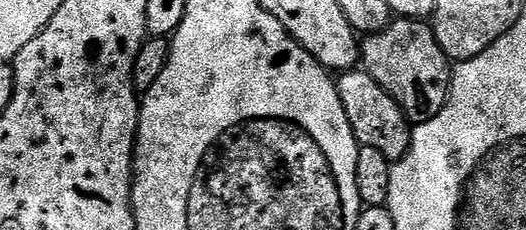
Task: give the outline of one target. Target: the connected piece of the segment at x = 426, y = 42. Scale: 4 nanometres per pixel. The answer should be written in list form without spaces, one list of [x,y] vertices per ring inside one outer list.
[[[393,19],[382,33],[374,33],[364,38],[363,44],[359,49],[359,61],[363,66],[364,72],[371,75],[371,79],[375,79],[375,83],[379,83],[379,87],[383,87],[383,91],[387,91],[387,95],[391,95],[391,99],[395,99],[395,103],[399,103],[399,107],[403,111],[403,115],[414,126],[427,123],[431,119],[435,119],[435,115],[439,115],[439,111],[443,111],[446,101],[449,100],[449,78],[451,76],[451,62],[449,56],[443,51],[443,47],[439,47],[437,37],[433,34],[432,24],[426,23],[421,19]]]

